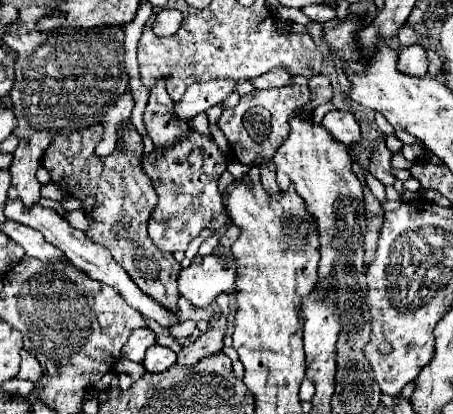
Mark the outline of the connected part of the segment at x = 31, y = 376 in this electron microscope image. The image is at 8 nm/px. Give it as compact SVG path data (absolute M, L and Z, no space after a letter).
M23 350L23 352L21 352L21 370L19 370L17 378L37 382L39 376L43 376L43 368L41 368L39 362L35 360L35 356L31 356L27 350Z

